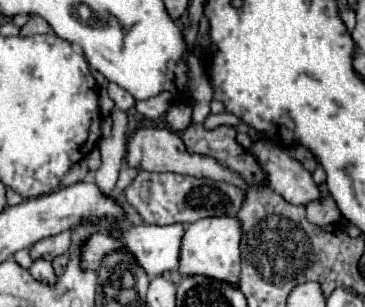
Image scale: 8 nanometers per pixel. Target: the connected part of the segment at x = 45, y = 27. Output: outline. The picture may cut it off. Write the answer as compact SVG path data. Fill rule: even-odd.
M33 16L23 28L21 28L21 36L33 36L33 34L47 34L51 32L51 26L41 18L41 16Z

